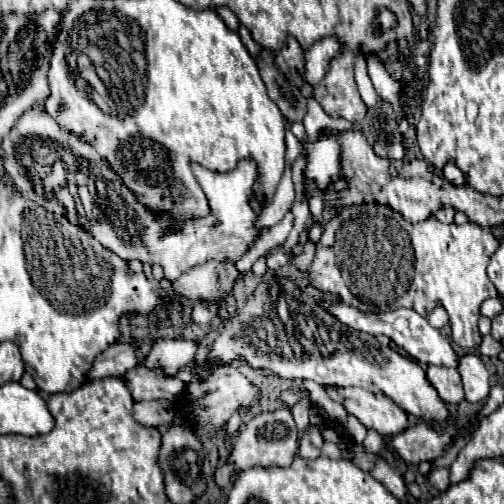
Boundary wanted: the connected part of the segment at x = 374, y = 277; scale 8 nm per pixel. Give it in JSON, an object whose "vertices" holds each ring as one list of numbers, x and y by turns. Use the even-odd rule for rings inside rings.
{"vertices":[[380,203,346,205,338,209,336,219,340,219,340,229,334,235,336,263,346,279,348,289,352,291,354,297,368,303,368,311,394,311,406,307,426,317,436,305,442,305,450,317,452,341,464,351,472,351,480,345,482,341,482,335,478,331,480,305,486,299,498,295,494,283,486,275,488,259,498,247,498,239,488,229,482,229,472,221,464,225,456,223,446,225,440,223,434,215,430,215,420,223,408,223,400,213]]}

